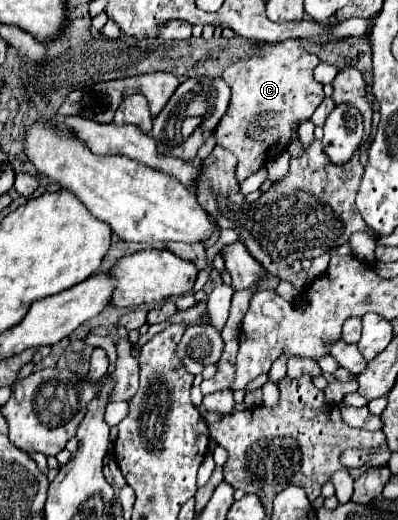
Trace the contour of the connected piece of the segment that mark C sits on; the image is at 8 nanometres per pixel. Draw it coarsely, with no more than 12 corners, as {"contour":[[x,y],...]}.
{"contour":[[297,39],[221,73],[233,97],[215,137],[239,183],[323,101]]}

